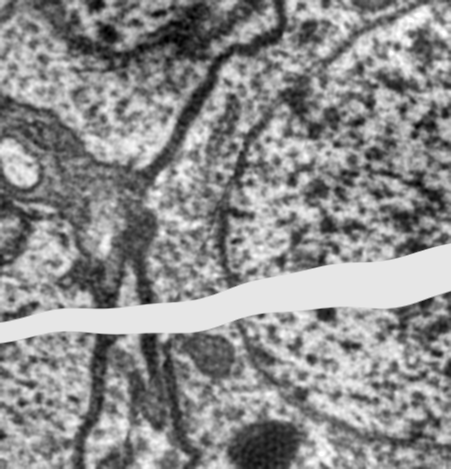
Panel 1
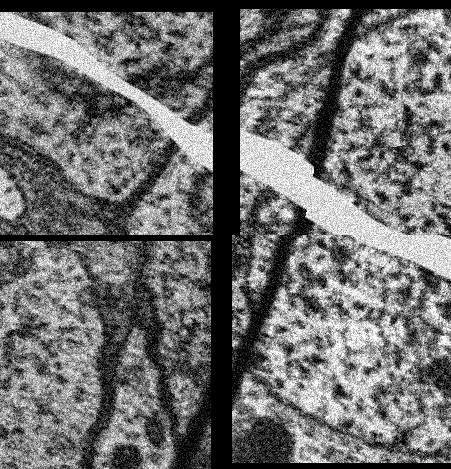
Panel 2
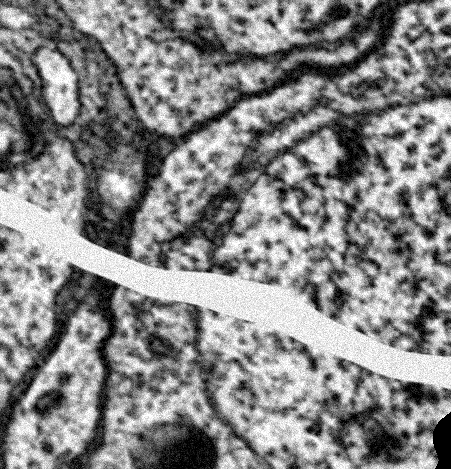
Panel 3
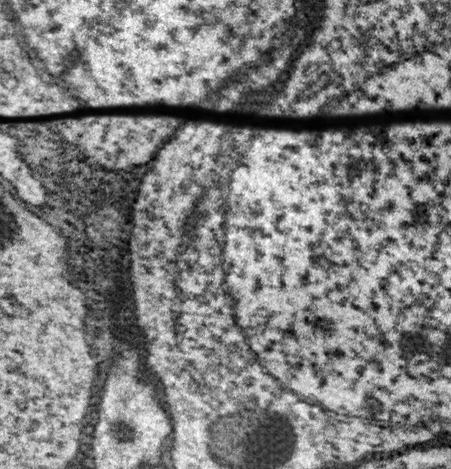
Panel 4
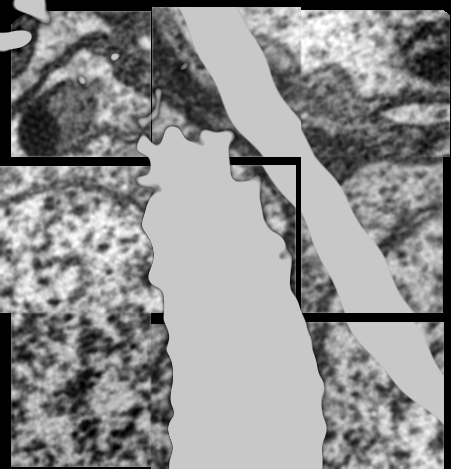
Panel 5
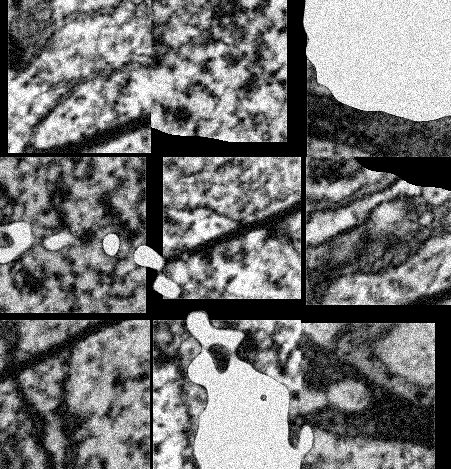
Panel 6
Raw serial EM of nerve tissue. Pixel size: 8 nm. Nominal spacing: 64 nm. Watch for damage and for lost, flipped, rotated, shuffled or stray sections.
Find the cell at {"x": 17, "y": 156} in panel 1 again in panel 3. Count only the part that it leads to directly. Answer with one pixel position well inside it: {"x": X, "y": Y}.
{"x": 59, "y": 82}

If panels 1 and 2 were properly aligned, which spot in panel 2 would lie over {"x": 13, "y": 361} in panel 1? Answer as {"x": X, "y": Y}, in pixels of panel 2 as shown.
{"x": 18, "y": 360}

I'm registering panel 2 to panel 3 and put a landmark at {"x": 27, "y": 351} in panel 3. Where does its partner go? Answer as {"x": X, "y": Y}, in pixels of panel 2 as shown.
{"x": 84, "y": 415}

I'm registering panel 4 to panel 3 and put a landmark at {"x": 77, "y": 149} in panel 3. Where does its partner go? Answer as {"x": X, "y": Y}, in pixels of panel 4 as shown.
{"x": 56, "y": 210}

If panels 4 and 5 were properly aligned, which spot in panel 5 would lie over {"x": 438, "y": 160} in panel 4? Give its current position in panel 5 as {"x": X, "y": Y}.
{"x": 107, "y": 431}

